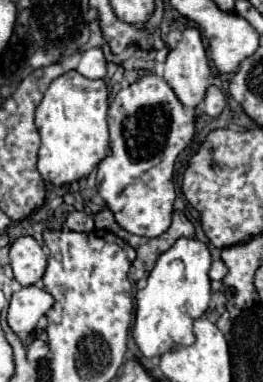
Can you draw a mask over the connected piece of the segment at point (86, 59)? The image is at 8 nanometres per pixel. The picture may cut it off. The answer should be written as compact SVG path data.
M87 49L81 53L77 71L87 79L103 79L107 73L107 61L101 49Z

